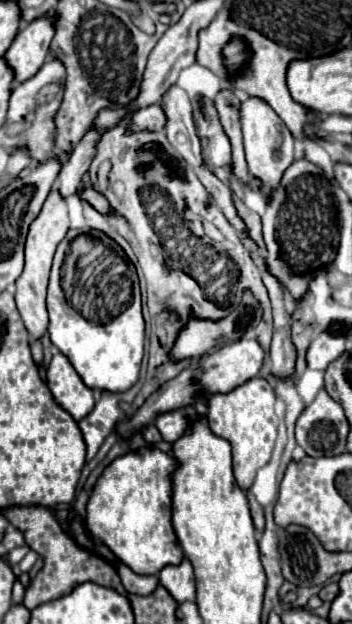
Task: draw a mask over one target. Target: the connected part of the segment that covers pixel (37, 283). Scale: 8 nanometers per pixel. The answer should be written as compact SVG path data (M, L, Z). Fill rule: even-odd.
M52 190L42 206L40 216L30 224L30 232L26 240L26 266L24 266L22 276L16 280L16 306L20 310L20 316L24 320L28 334L34 340L40 340L46 334L46 324L50 322L48 312L46 312L48 276L50 276L50 266L52 266L56 246L64 240L66 232L68 232L66 200L58 194L58 190Z

